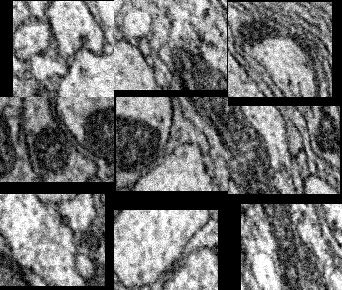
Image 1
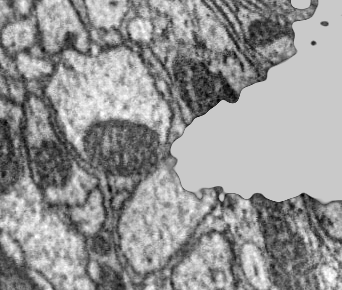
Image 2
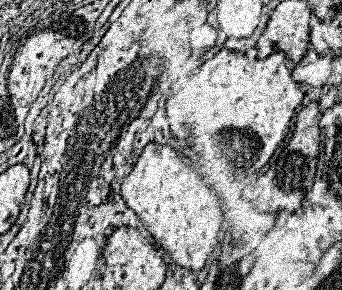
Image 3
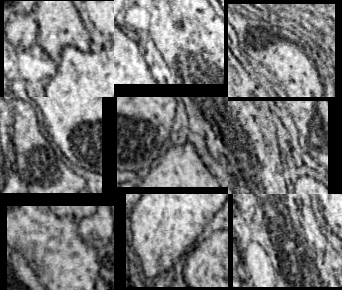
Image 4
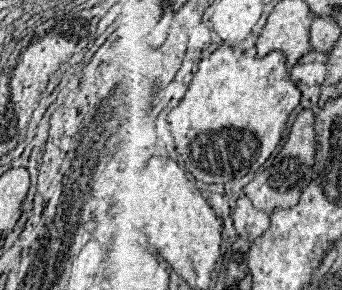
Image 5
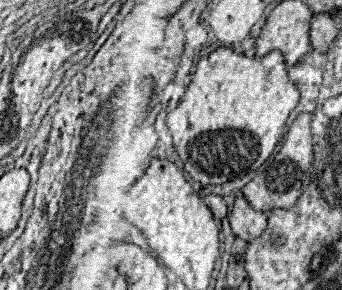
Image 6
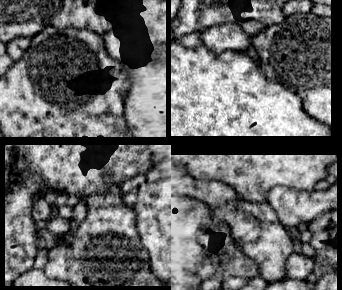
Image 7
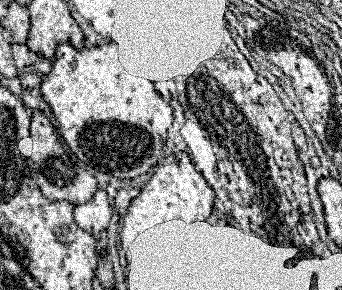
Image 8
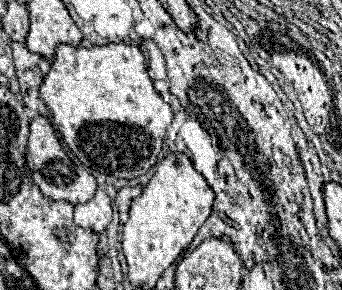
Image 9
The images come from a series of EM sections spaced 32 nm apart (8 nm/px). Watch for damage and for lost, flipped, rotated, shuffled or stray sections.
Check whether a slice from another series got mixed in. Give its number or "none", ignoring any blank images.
7

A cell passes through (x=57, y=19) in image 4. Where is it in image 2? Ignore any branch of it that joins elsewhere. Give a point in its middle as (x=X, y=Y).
(x=59, y=25)

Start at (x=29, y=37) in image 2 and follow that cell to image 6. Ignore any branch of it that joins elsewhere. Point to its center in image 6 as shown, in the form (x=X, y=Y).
(x=322, y=31)

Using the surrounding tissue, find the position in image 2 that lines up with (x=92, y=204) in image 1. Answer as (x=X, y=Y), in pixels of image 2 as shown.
(x=101, y=209)

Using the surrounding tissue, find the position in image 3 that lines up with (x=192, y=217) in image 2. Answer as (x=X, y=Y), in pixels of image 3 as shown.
(x=145, y=211)

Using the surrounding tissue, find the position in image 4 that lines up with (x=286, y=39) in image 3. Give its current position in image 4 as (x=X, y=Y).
(x=62, y=34)

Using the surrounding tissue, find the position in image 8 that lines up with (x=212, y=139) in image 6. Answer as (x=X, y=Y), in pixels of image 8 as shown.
(x=127, y=132)

